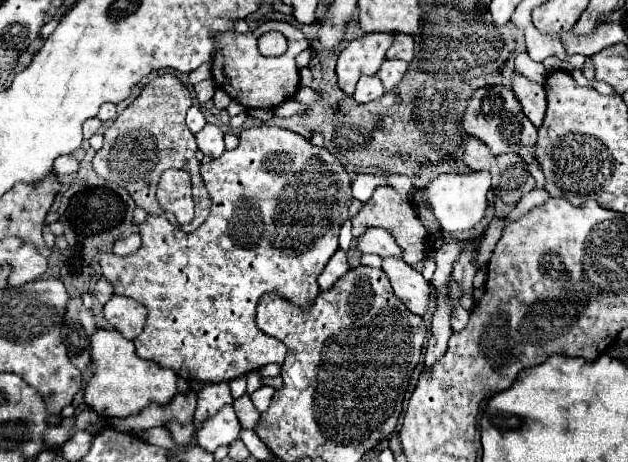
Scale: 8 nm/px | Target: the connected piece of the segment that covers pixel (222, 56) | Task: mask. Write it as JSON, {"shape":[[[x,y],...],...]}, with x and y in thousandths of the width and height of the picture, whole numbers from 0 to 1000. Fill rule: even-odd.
{"shape":[[[425,43],[419,48],[409,65],[393,69],[393,74],[374,74],[374,69],[358,69],[358,78],[339,78],[339,95],[346,95],[342,117],[339,117],[339,173],[342,186],[358,195],[368,216],[387,225],[390,234],[422,234],[422,238],[438,238],[447,229],[454,216],[467,212],[476,190],[476,147],[470,139],[470,121],[482,108],[489,108],[492,91],[482,78],[482,69],[460,48],[444,48],[444,43]],[[441,65],[447,69],[460,104],[451,121],[444,126],[425,126],[416,121],[409,108],[409,82],[422,69]]]}

